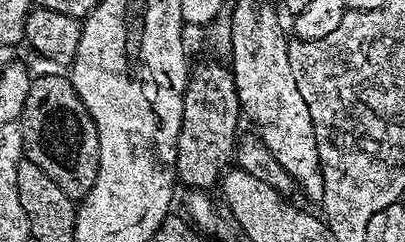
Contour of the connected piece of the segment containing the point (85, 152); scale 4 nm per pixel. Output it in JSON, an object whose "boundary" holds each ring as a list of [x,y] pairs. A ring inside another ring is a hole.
{"boundary":[[[41,76],[38,80],[36,77],[29,85],[19,123],[24,159],[35,162],[67,198],[75,202],[84,200],[99,170],[99,134],[70,77]]]}

